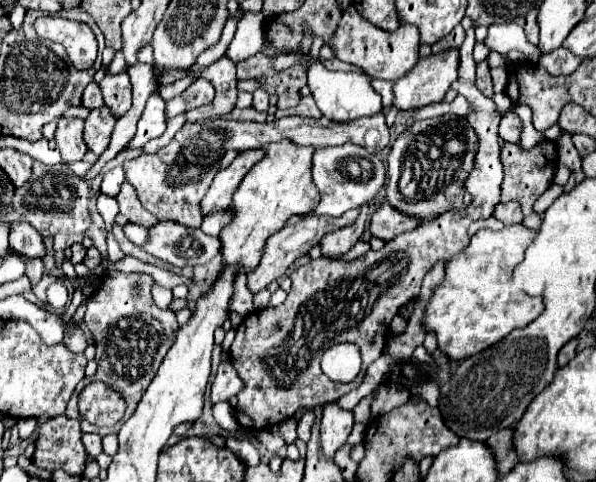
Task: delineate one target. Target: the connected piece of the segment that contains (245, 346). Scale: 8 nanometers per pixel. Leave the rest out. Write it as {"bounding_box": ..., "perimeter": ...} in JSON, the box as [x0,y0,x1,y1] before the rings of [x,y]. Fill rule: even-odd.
{"bounding_box":[231,30,503,430],"perimeter":[[[473,30],[465,32],[465,42],[459,48],[461,54],[461,64],[459,64],[459,78],[453,82],[453,90],[463,94],[471,106],[471,112],[467,114],[467,122],[475,128],[477,136],[479,136],[479,150],[475,154],[473,160],[473,170],[469,172],[467,180],[465,180],[465,190],[471,194],[473,202],[465,208],[465,210],[449,210],[449,214],[439,216],[437,220],[433,220],[431,224],[423,224],[413,232],[405,232],[399,234],[397,238],[385,242],[385,246],[381,250],[369,250],[367,254],[363,254],[357,260],[345,262],[345,260],[327,260],[327,258],[317,258],[317,260],[307,260],[305,264],[301,264],[299,268],[295,268],[289,276],[293,280],[293,286],[287,294],[287,300],[277,306],[277,308],[263,308],[263,310],[255,310],[251,312],[241,328],[237,330],[235,342],[231,344],[231,362],[235,366],[235,370],[239,372],[239,376],[245,382],[245,390],[237,396],[239,404],[237,404],[237,422],[243,428],[255,428],[261,430],[265,426],[273,426],[279,422],[285,422],[287,418],[291,418],[295,414],[297,408],[313,408],[317,404],[325,404],[325,402],[335,402],[337,398],[341,398],[343,394],[347,394],[349,390],[357,388],[363,378],[367,368],[383,354],[385,350],[385,338],[389,334],[389,322],[393,320],[393,316],[401,310],[401,306],[415,302],[419,298],[421,292],[421,282],[423,276],[441,260],[443,264],[449,262],[449,258],[457,256],[467,244],[469,244],[469,234],[467,228],[471,226],[473,220],[481,220],[481,218],[489,218],[493,214],[493,208],[499,204],[499,194],[501,194],[501,180],[503,180],[503,164],[499,158],[499,120],[497,118],[497,106],[491,98],[483,96],[477,86],[475,86],[475,60],[473,60],[473,44],[475,44],[475,34]],[[341,342],[355,342],[361,348],[361,356],[363,356],[363,364],[361,364],[361,372],[359,376],[349,382],[349,384],[339,384],[329,380],[323,370],[321,370],[321,356],[327,348],[341,344]]]}

